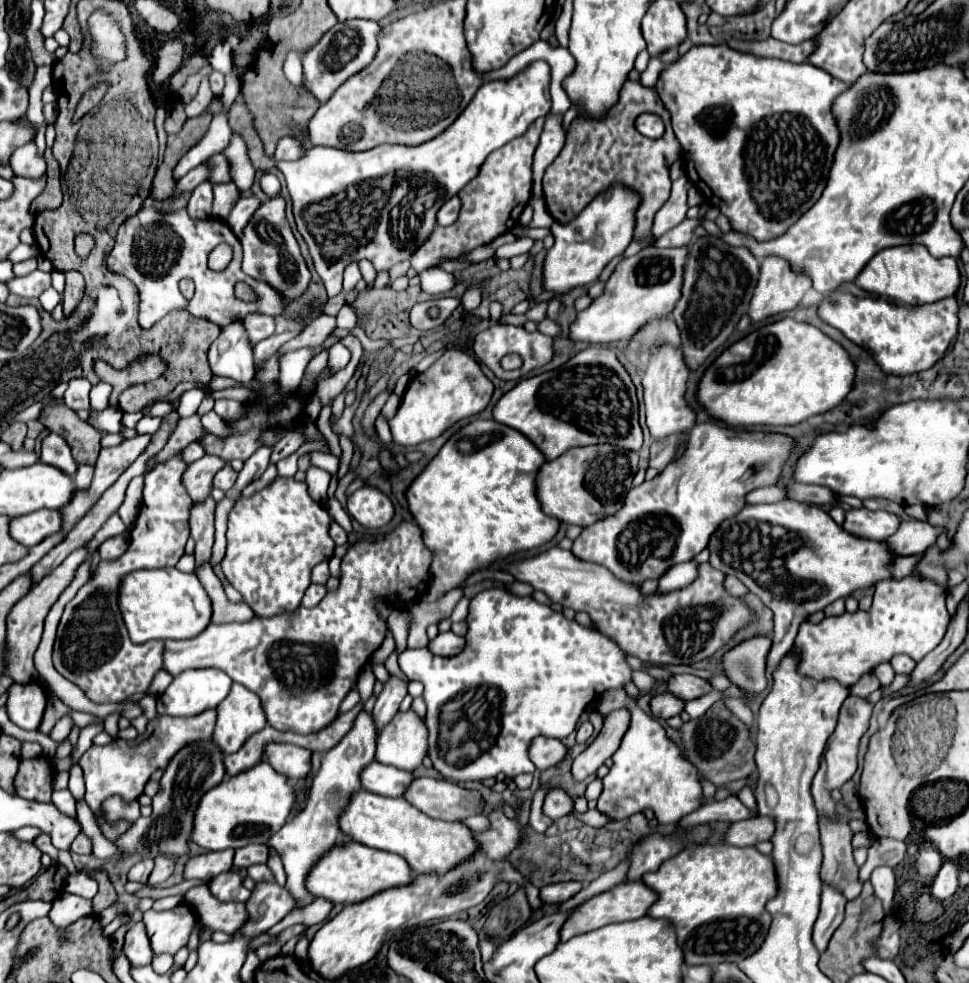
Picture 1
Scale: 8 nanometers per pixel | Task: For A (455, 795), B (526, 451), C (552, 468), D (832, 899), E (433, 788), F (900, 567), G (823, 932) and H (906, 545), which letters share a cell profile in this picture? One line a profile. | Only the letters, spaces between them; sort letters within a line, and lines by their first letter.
A E
B
C
D G
F
H

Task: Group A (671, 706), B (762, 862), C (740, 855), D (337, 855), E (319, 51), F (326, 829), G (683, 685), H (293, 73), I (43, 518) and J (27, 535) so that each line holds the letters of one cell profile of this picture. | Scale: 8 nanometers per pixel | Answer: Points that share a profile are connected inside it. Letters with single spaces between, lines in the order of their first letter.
A
B C
D
E
F
G
H
I J

